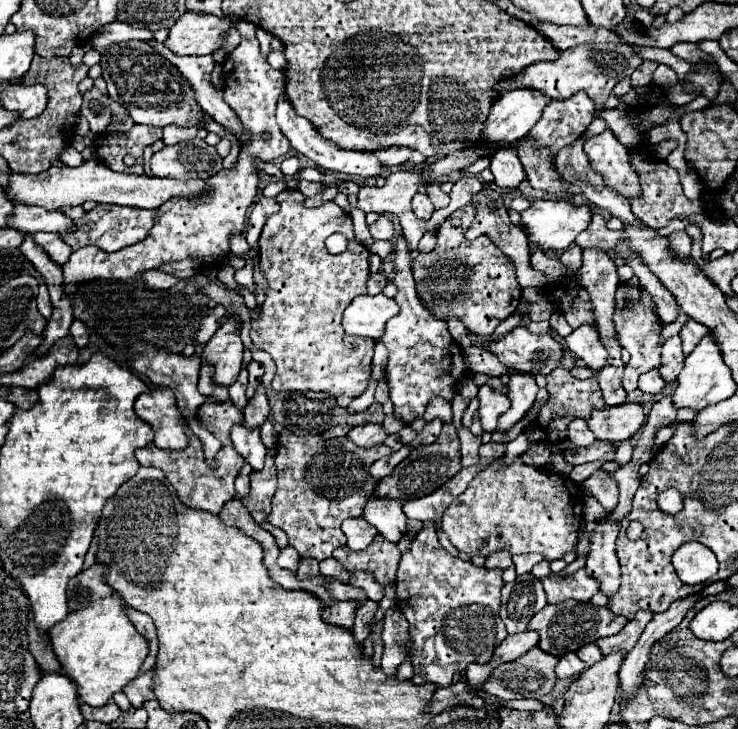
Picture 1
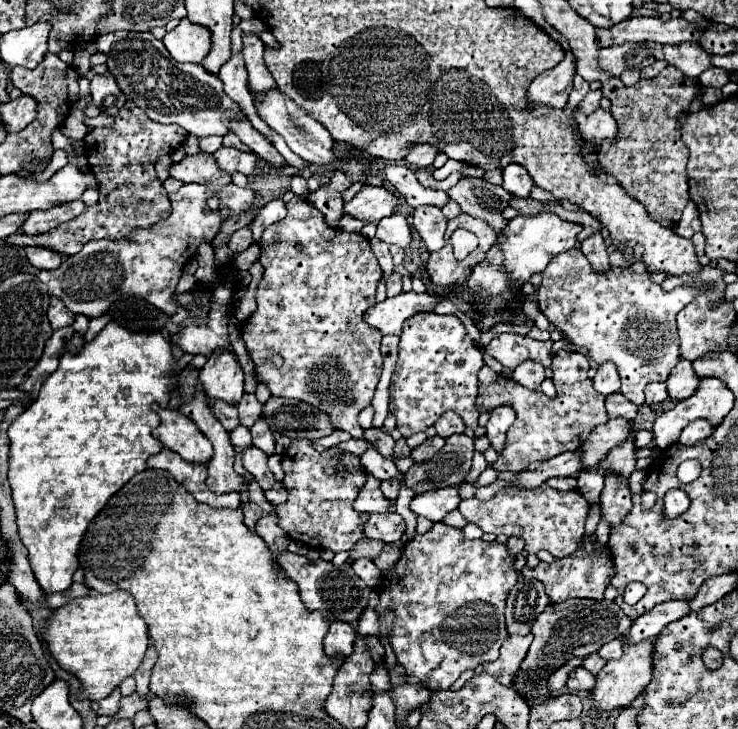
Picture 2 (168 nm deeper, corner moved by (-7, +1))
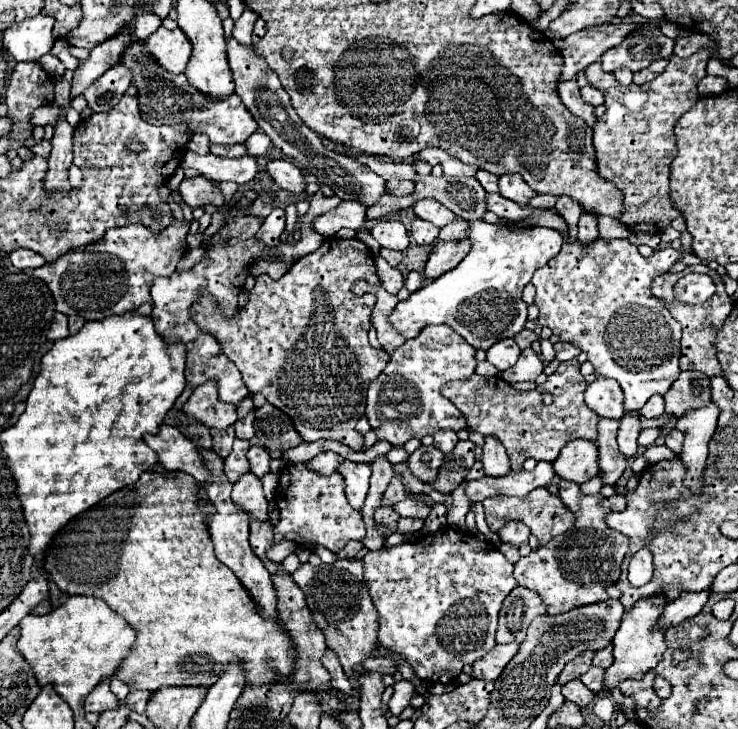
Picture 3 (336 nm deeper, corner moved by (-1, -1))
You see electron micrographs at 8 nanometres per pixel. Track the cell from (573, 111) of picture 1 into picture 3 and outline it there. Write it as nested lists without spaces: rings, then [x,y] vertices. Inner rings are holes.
[[[593,86],[581,88],[581,96],[583,96],[583,100],[585,100],[587,104],[593,104],[593,106],[603,104],[603,94],[601,94],[597,88],[593,88]]]

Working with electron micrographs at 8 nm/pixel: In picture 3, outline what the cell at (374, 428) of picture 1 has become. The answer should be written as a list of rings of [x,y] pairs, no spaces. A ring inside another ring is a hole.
[[[321,452],[309,462],[309,466],[313,470],[317,470],[319,474],[333,474],[339,468],[341,462],[345,462],[345,458],[341,454],[337,454],[337,452]]]

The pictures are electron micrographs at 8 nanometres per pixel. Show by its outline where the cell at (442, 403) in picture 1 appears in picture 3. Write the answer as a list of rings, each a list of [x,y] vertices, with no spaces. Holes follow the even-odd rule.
[[[437,430],[437,434],[433,436],[435,438],[435,448],[439,448],[443,454],[451,452],[451,448],[455,448],[457,444],[457,432],[453,430]]]

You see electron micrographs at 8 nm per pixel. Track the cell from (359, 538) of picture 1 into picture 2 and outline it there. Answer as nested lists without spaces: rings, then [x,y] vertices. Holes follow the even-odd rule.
[[[397,512],[389,514],[371,514],[365,524],[365,536],[385,542],[401,540],[405,532],[405,520]]]

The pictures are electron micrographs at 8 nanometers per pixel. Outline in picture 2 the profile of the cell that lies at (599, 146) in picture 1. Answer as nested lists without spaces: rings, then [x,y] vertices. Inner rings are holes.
[[[597,108],[595,112],[591,114],[583,114],[581,110],[573,110],[573,118],[579,126],[579,132],[585,140],[593,140],[595,146],[599,148],[601,142],[605,138],[613,138],[617,134],[617,124],[611,116],[609,110],[603,110],[603,108]]]

